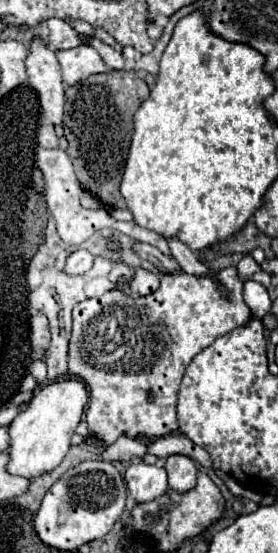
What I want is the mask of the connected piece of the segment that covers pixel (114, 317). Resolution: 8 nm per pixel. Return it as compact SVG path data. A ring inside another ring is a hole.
M227 267L215 277L165 273L161 275L161 287L149 297L133 297L125 291L113 289L101 297L75 305L69 375L79 377L89 385L89 403L85 409L89 431L105 445L111 445L121 433L127 433L129 437L163 437L177 433L177 393L187 365L217 337L227 335L235 327L247 325L249 319L251 309L243 301L243 281L237 277L235 267ZM219 287L225 287L227 293L223 295Z

